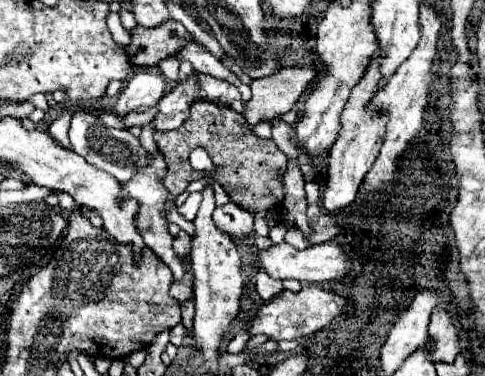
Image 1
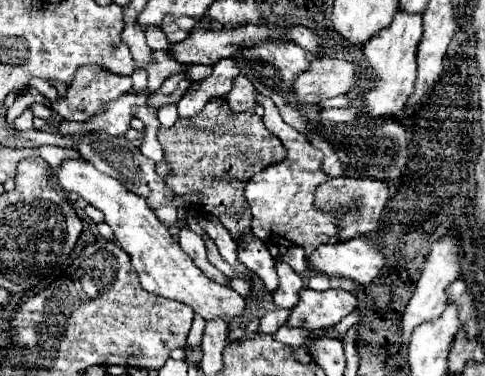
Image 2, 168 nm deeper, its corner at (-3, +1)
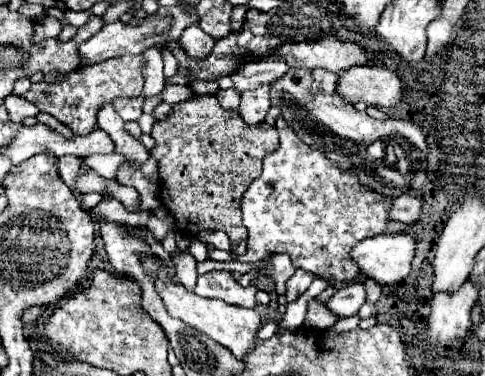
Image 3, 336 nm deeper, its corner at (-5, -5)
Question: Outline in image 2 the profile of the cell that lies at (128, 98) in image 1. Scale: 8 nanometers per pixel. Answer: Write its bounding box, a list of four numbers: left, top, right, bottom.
[59,92,147,136]

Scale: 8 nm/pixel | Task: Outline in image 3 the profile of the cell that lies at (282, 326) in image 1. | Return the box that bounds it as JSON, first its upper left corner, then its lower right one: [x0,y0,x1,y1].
[327,282,367,318]

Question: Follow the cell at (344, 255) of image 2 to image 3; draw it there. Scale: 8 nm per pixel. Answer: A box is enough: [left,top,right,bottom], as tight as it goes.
[351,234,417,284]

